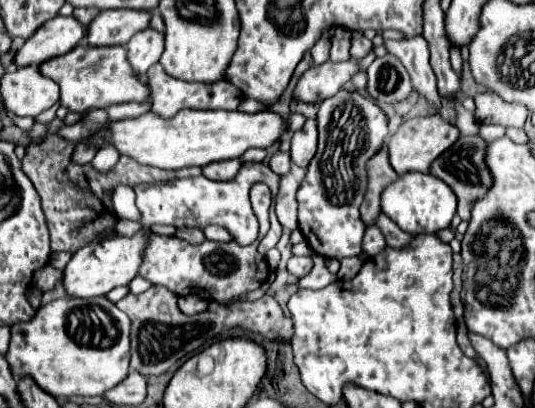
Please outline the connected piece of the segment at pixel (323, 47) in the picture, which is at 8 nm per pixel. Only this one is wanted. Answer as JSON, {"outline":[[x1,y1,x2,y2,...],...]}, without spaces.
{"outline":[[319,38,317,44,311,48,311,56,321,58,321,62,325,62,329,58,329,46,331,46,331,42,327,38]]}

